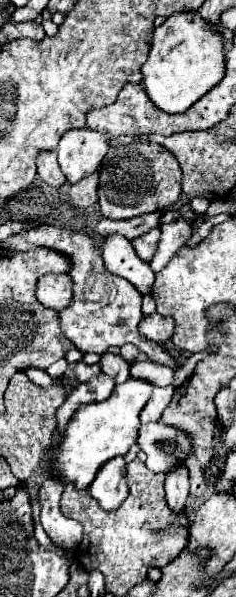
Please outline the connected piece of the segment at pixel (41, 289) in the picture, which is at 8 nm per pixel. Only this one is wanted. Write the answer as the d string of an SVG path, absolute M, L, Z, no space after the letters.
M49 273L37 281L37 301L49 309L65 309L73 295L73 283L65 273Z

